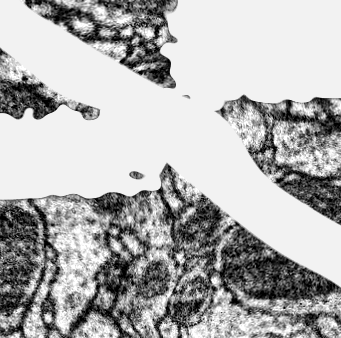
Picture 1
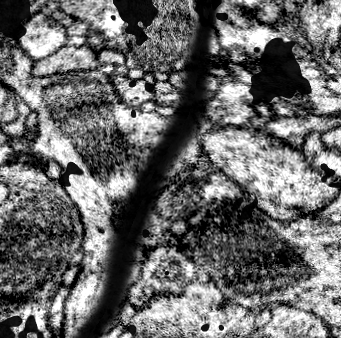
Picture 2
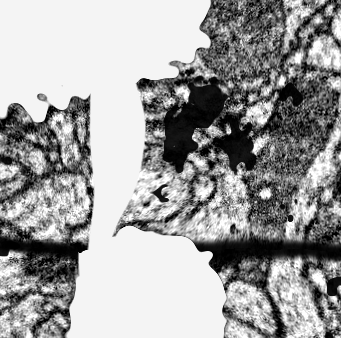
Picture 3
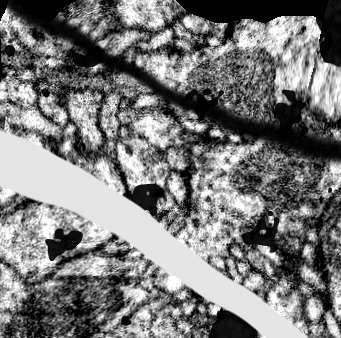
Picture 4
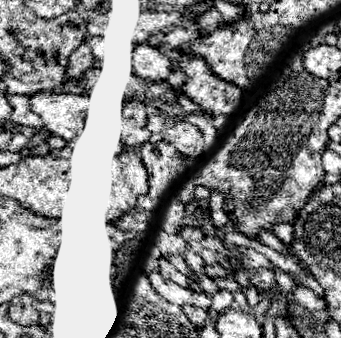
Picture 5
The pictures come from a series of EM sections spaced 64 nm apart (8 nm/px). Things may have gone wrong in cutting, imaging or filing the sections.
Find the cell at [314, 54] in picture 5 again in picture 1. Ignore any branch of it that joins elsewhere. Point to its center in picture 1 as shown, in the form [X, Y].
[15, 70]

